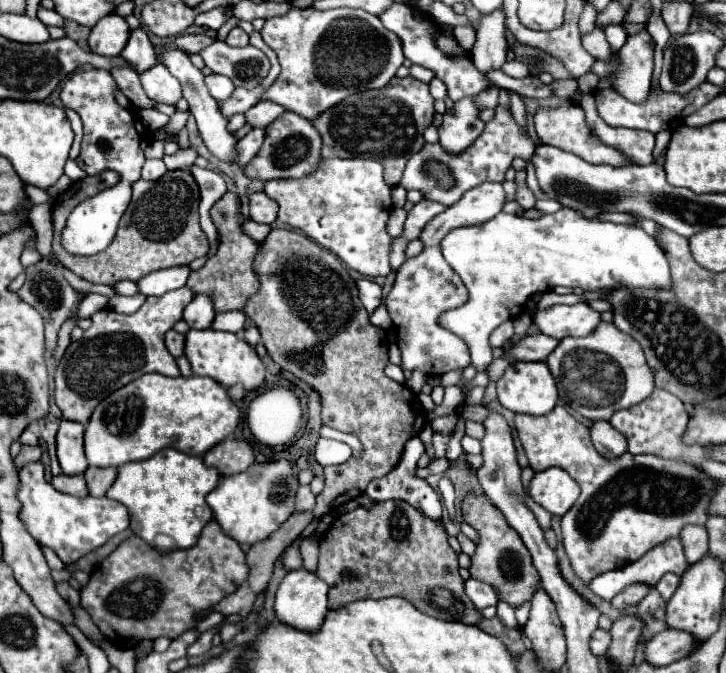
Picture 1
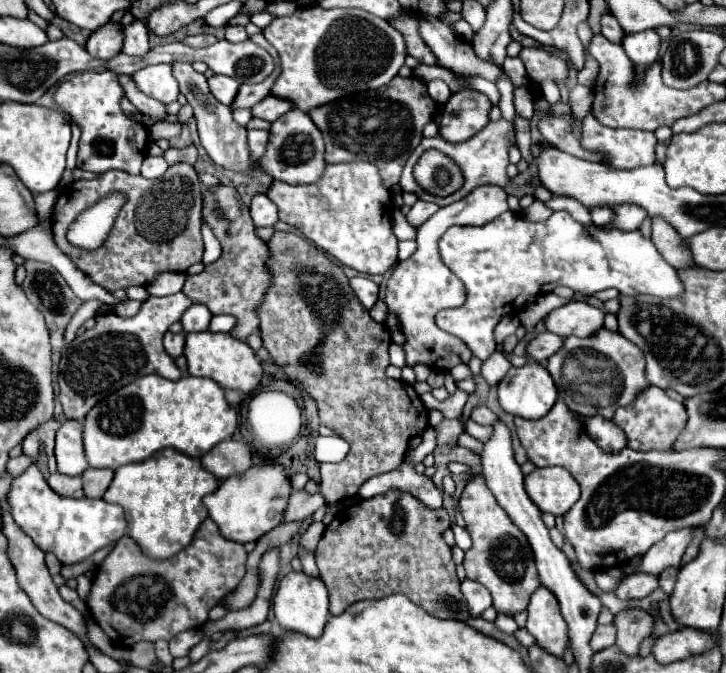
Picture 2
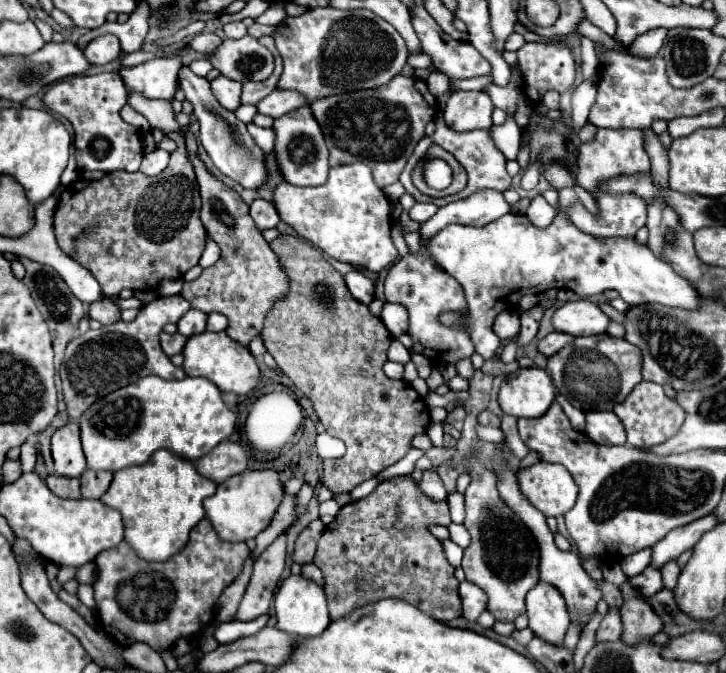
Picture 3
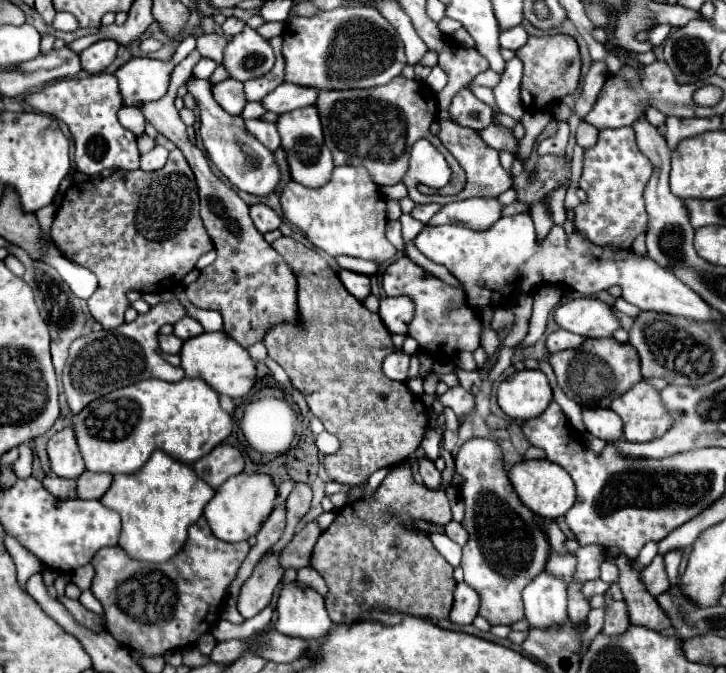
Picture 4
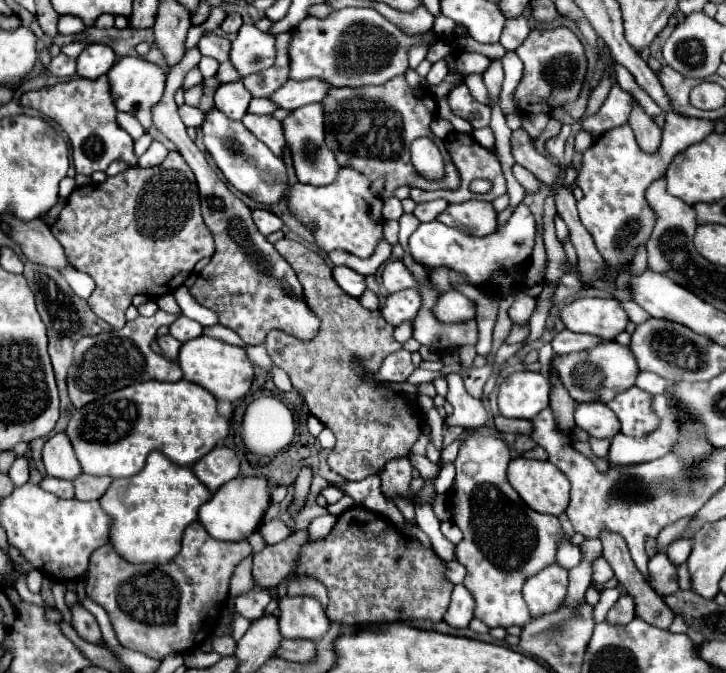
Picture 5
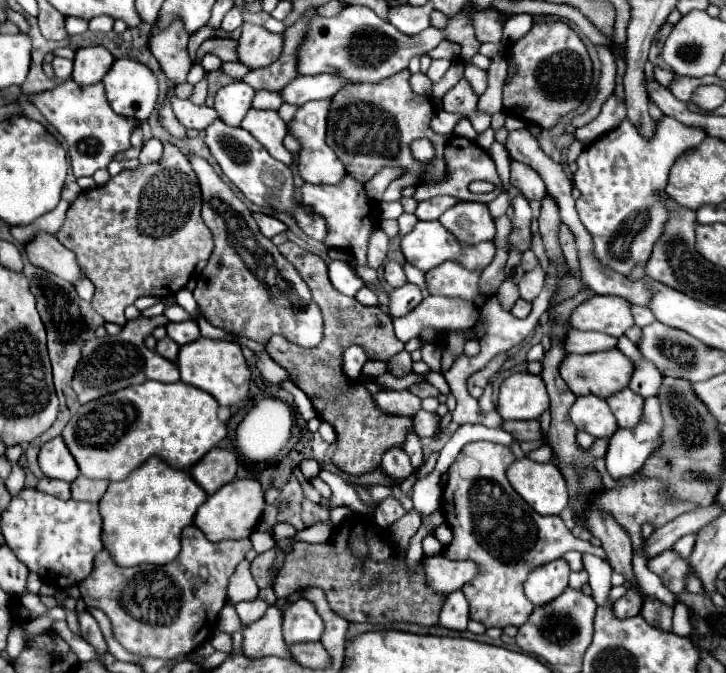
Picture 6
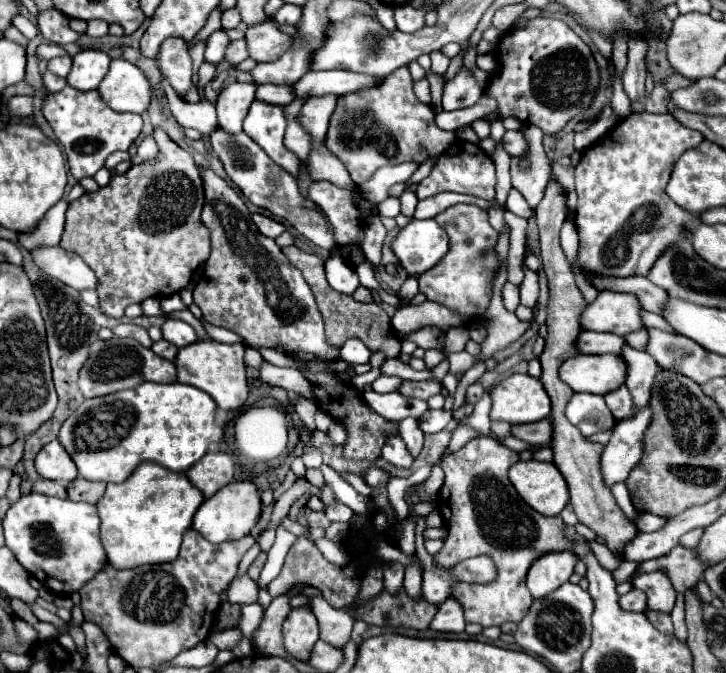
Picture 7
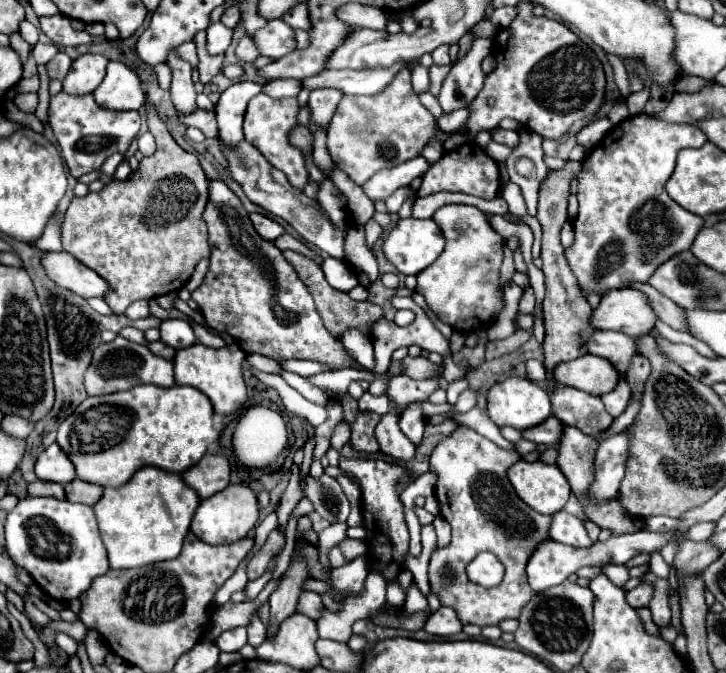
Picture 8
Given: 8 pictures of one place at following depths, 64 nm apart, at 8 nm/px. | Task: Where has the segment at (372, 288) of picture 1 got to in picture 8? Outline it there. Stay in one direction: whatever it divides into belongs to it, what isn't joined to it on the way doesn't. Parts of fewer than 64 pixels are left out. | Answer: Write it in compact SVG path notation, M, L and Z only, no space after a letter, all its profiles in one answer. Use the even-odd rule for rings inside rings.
M326 258L324 264L322 264L322 270L324 270L326 280L330 282L330 286L334 286L336 290L348 292L348 290L352 290L354 286L358 286L358 280L356 280L352 268L350 268L344 260Z

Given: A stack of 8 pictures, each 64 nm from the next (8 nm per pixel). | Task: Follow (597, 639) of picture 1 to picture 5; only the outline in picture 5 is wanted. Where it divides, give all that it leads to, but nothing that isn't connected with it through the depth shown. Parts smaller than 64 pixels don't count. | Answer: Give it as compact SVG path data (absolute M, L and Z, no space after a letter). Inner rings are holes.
M622 594L620 596L620 600L610 608L610 612L608 612L608 622L612 622L612 624L628 624L630 620L634 620L634 616L636 616L636 610L634 610L636 606L632 604L632 596L626 596L626 594Z

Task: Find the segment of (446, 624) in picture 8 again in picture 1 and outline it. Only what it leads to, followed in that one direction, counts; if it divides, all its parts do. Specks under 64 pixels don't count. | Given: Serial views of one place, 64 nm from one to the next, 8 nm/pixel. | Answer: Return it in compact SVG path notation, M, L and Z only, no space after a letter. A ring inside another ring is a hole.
M474 578L466 580L464 590L466 590L466 596L472 600L472 604L476 606L476 610L484 610L488 606L496 606L498 604L496 592L488 584L484 584L480 580L474 580Z

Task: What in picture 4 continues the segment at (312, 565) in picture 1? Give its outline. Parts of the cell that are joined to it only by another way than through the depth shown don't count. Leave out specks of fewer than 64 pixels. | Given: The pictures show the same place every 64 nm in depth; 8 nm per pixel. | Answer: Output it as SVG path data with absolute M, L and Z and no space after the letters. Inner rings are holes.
M308 566L298 570L296 582L298 582L298 584L302 584L302 586L306 586L306 588L312 588L312 590L320 592L320 596L326 596L326 592L328 592L328 588L326 588L326 584L324 584L322 576L320 576L320 574L316 574L316 570L312 570L312 568L308 568Z

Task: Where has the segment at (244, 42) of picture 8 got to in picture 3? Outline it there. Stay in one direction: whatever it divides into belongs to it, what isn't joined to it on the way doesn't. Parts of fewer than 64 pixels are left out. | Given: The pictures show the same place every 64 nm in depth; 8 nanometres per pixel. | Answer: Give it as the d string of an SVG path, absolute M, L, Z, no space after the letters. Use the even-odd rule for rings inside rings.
M196 34L194 38L190 38L190 48L194 48L196 52L202 54L212 54L216 52L216 48L222 44L222 40L216 34Z

